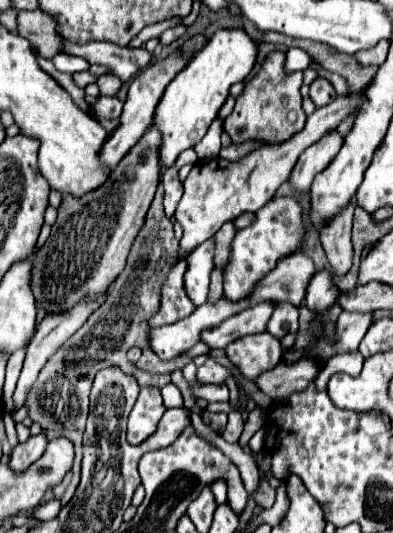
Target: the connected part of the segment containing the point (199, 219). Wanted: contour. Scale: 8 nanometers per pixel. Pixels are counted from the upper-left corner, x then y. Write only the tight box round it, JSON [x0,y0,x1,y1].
[174,92,364,258]

